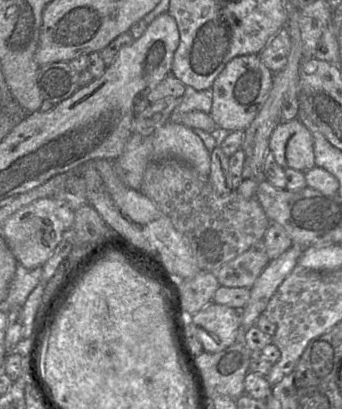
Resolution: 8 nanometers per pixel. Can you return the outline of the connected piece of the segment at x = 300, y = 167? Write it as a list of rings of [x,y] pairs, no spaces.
[[[298,119],[282,121],[269,138],[269,150],[284,169],[306,172],[315,167],[313,136]]]

